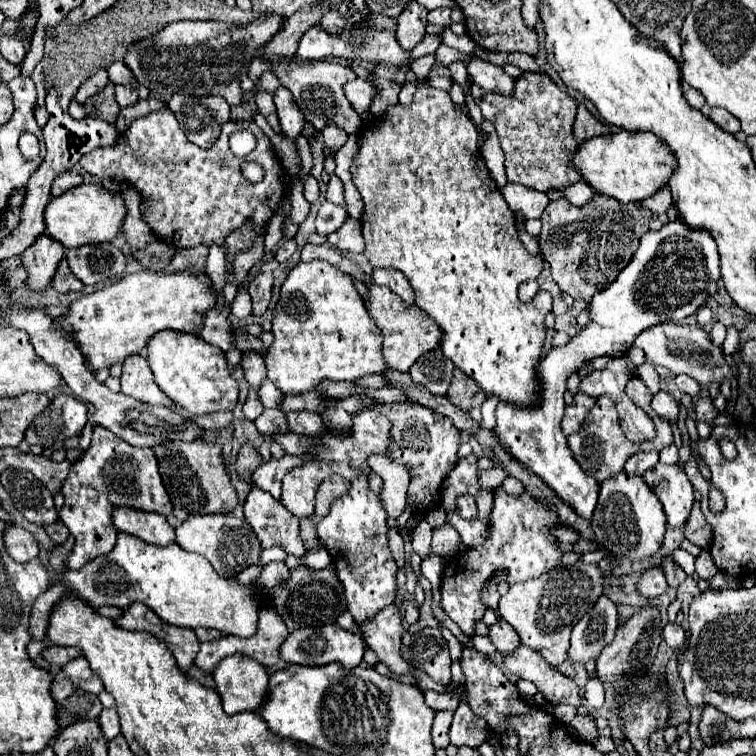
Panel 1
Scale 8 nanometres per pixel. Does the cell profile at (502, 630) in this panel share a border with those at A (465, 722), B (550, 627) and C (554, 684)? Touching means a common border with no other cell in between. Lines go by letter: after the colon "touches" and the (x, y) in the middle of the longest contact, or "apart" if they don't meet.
A: apart
B: touches (511, 627)
C: touches (510, 651)

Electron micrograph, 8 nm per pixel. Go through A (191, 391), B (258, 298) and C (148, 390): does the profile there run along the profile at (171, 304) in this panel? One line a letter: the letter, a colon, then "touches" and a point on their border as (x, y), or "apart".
A: touches (168, 330)
B: apart
C: touches (130, 355)

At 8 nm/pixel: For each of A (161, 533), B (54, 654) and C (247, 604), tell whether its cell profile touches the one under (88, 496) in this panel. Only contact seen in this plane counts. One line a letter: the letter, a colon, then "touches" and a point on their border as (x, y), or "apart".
A: touches (136, 510)
B: apart
C: touches (97, 556)

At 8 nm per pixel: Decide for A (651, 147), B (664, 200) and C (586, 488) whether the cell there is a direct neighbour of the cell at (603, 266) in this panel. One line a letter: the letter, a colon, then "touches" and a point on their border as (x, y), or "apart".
A: touches (618, 199)
B: touches (647, 208)
C: touches (621, 270)

